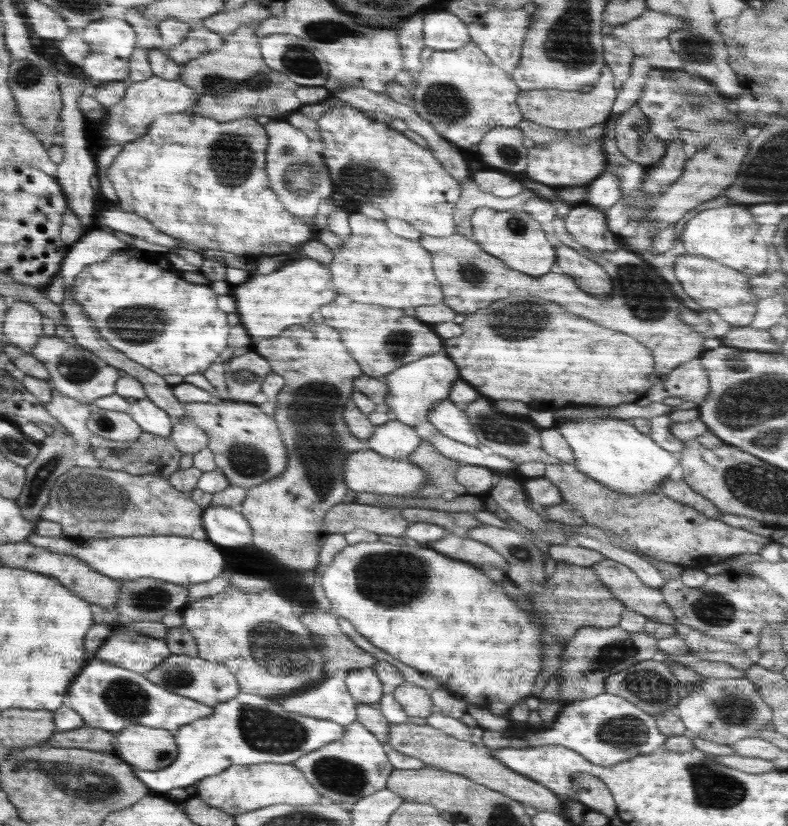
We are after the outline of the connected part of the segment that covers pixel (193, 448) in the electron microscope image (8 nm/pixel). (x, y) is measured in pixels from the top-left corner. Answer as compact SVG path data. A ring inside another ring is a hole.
M186 416L172 423L169 437L175 442L176 448L182 455L192 456L206 448L208 442L206 433L194 422L194 419Z

